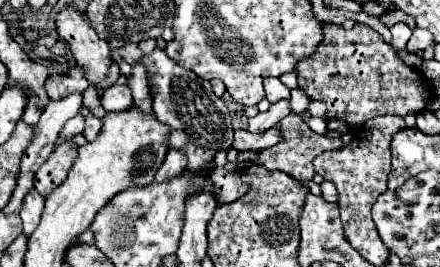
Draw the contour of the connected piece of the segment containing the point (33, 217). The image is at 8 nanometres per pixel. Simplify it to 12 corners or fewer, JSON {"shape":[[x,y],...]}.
{"shape":[[32,189],[22,203],[24,235],[40,223],[44,197]]}

